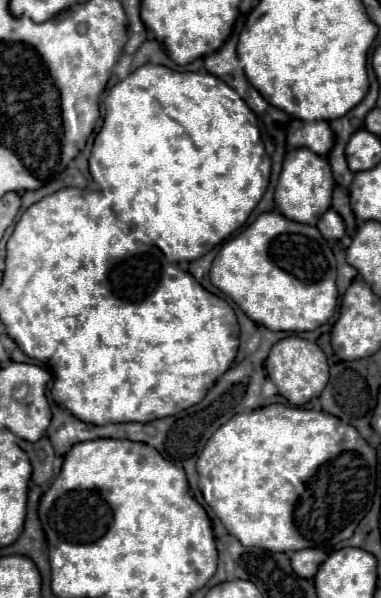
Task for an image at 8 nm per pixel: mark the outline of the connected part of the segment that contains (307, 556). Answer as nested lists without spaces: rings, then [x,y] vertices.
[[[308,548],[308,550],[298,550],[290,556],[292,568],[300,578],[314,578],[320,562],[324,562],[326,552],[324,550],[316,550],[316,548]]]

